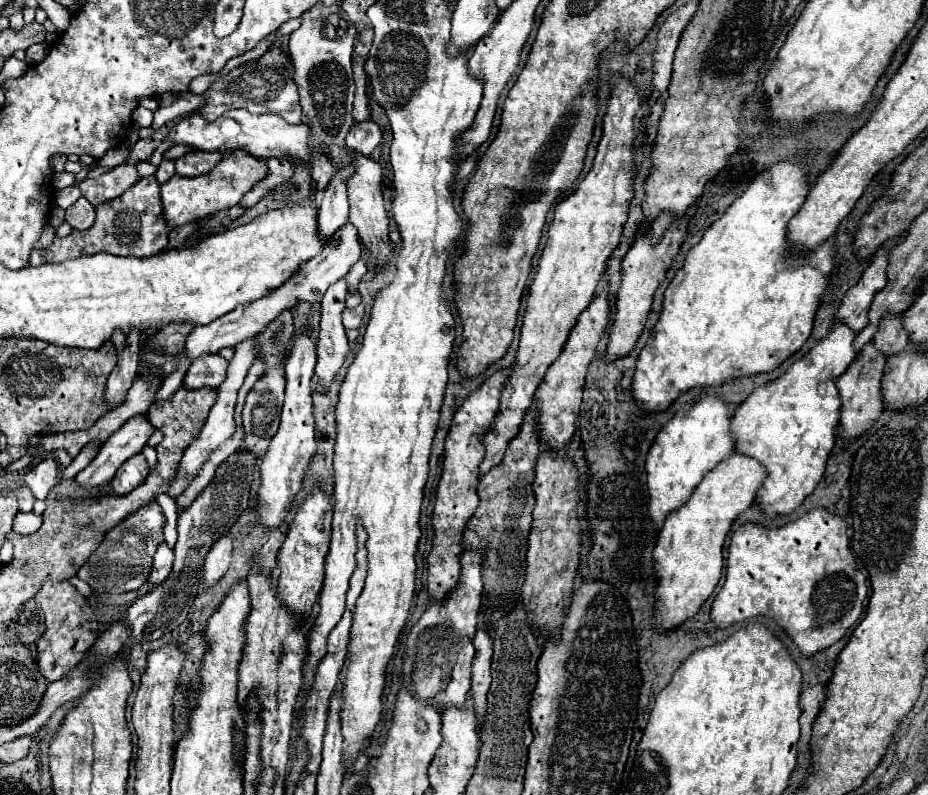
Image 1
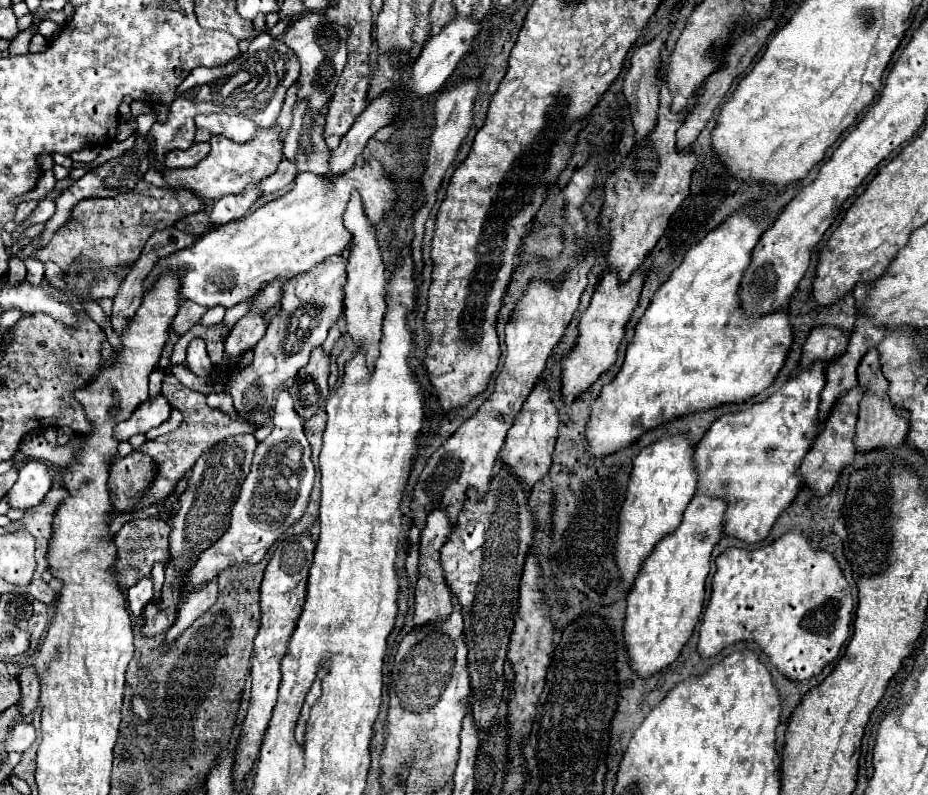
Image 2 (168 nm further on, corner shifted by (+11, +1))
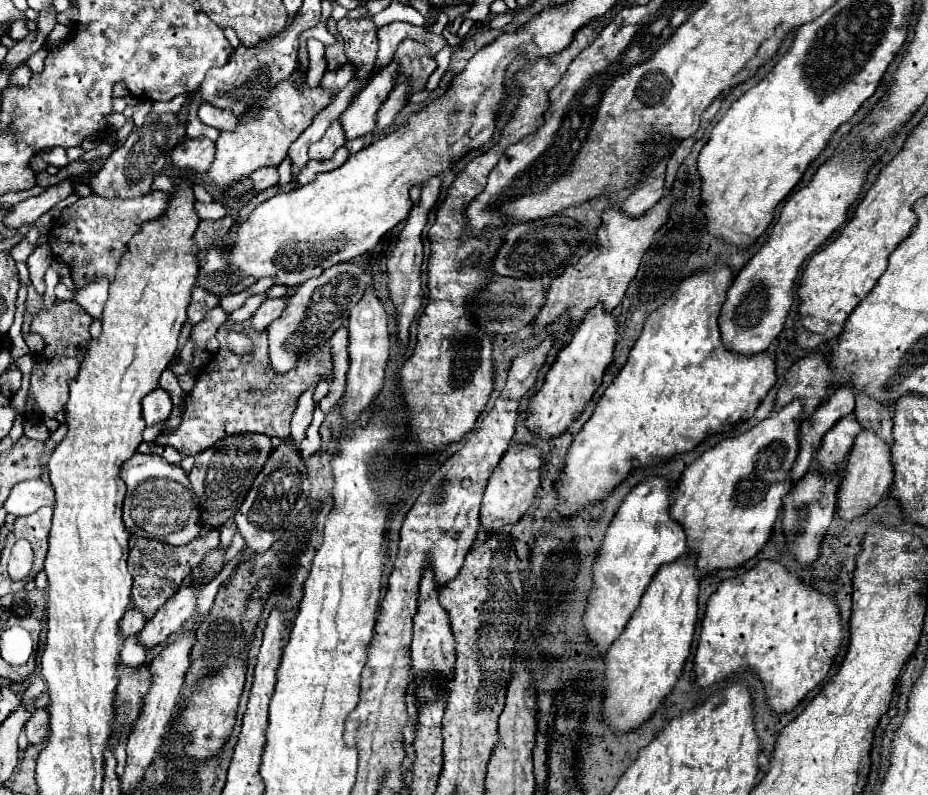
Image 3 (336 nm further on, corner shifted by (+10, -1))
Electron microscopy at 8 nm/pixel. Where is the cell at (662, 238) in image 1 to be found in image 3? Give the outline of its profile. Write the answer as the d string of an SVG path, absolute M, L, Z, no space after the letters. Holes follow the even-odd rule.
M596 305L586 313L584 321L578 325L576 333L572 335L568 347L564 347L558 353L554 365L546 373L544 385L530 399L530 405L526 409L528 417L524 423L534 435L538 435L542 439L558 437L584 411L586 403L592 399L592 395L596 393L596 389L602 383L604 369L612 361L616 329L618 329L616 319L610 313L606 313L602 309L602 305Z

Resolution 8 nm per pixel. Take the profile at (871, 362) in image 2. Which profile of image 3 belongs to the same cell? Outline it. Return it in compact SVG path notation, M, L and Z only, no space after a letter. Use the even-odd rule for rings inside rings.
M858 393L854 415L862 427L872 429L884 443L892 445L892 421L890 421L892 411L888 407L866 397L864 393Z

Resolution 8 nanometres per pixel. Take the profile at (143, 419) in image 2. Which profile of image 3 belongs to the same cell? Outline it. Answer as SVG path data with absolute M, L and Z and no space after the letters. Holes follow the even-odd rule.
M156 387L142 399L142 413L144 413L146 425L154 425L158 421L168 419L170 411L172 411L172 399L168 391L162 387Z

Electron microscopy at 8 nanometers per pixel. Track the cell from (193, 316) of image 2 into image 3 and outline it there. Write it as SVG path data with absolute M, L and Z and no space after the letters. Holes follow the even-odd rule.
M194 287L192 289L192 303L188 307L188 319L190 319L190 323L198 323L218 303L220 303L220 299L214 293L208 293L206 289Z

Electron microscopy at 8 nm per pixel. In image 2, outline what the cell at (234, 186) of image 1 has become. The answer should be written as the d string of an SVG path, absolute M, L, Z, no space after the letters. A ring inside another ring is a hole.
M271 127L271 129L259 129L257 137L249 143L235 143L231 139L223 139L223 135L213 135L211 137L211 151L203 163L197 167L191 167L187 171L163 171L163 179L167 181L167 187L171 189L189 189L197 193L203 201L217 201L225 195L237 195L251 183L259 183L267 175L275 171L279 161L283 159L283 141L279 137L281 129Z

